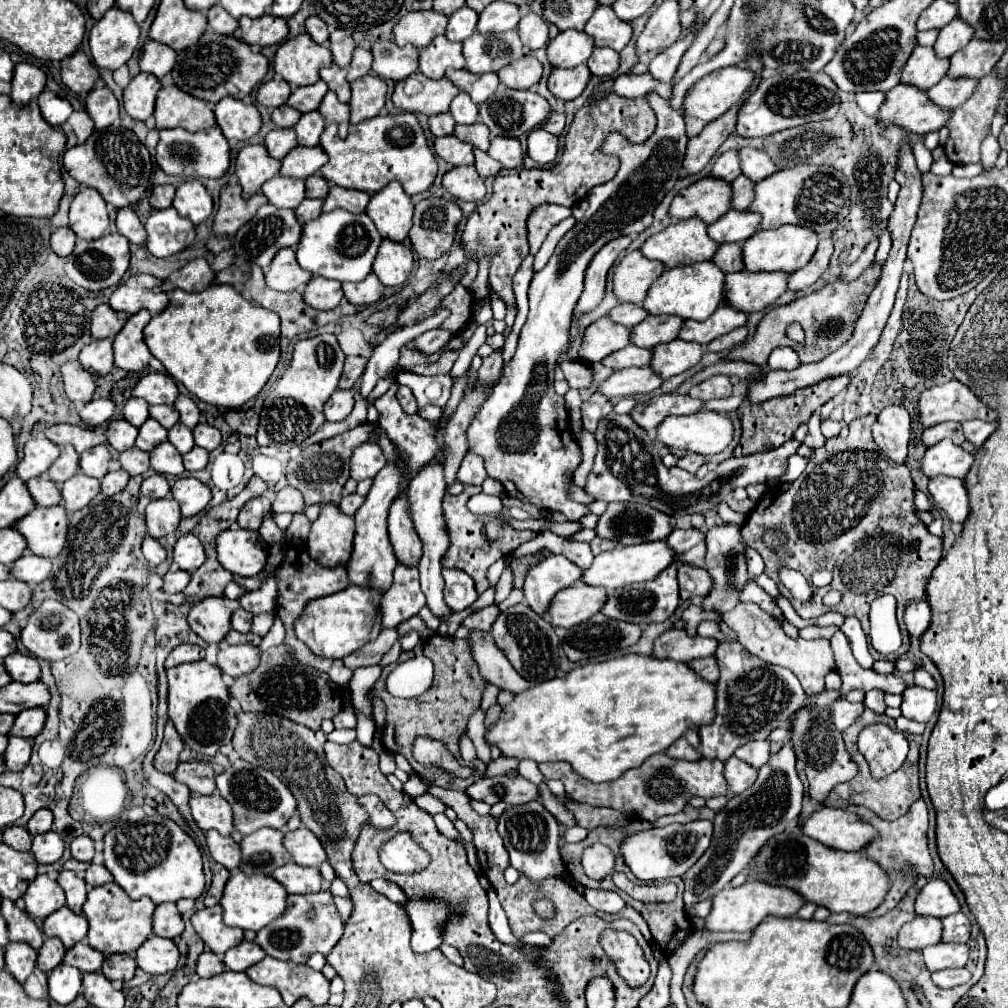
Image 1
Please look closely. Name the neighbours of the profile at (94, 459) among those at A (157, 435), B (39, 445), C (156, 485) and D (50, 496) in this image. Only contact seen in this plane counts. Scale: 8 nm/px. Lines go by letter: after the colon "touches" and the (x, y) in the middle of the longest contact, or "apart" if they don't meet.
A: apart
B: apart
C: apart
D: apart

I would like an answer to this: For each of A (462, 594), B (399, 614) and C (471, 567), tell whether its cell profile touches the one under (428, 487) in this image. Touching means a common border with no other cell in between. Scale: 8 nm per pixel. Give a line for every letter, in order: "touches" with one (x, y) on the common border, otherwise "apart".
A: touches (442, 591)
B: touches (420, 586)
C: touches (446, 529)

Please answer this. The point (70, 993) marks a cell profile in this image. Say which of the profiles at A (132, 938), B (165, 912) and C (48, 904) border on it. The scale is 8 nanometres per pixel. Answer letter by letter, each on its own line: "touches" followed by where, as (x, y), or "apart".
A: apart
B: apart
C: apart

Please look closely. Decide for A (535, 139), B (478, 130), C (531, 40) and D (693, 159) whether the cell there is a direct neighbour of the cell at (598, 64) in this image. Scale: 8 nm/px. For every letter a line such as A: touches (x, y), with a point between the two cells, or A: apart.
A: apart
B: apart
C: apart
D: apart

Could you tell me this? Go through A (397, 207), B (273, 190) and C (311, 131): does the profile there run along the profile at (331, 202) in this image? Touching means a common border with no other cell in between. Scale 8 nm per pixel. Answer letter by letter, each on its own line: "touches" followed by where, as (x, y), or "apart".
A: touches (368, 202)
B: apart
C: apart

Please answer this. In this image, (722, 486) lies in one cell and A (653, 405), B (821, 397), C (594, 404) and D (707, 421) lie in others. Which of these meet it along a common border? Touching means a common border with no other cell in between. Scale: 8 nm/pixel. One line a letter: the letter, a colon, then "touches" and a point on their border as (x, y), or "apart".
A: touches (638, 424)
B: touches (762, 451)
C: touches (599, 420)
D: touches (655, 442)

